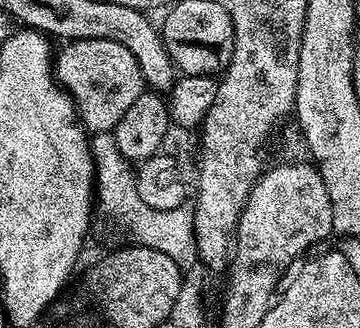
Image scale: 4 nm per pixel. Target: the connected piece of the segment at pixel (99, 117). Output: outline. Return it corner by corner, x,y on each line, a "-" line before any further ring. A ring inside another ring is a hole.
75,39
62,47
55,55
55,78
73,98
81,126
89,133
112,132
147,87
131,49
110,39

